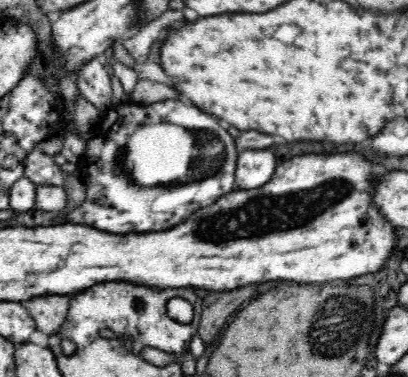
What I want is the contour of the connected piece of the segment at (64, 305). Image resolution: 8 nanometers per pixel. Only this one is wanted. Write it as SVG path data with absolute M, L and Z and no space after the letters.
M71 295L37 296L22 302L29 315L34 319L36 329L47 335L57 333L58 327L65 321Z

